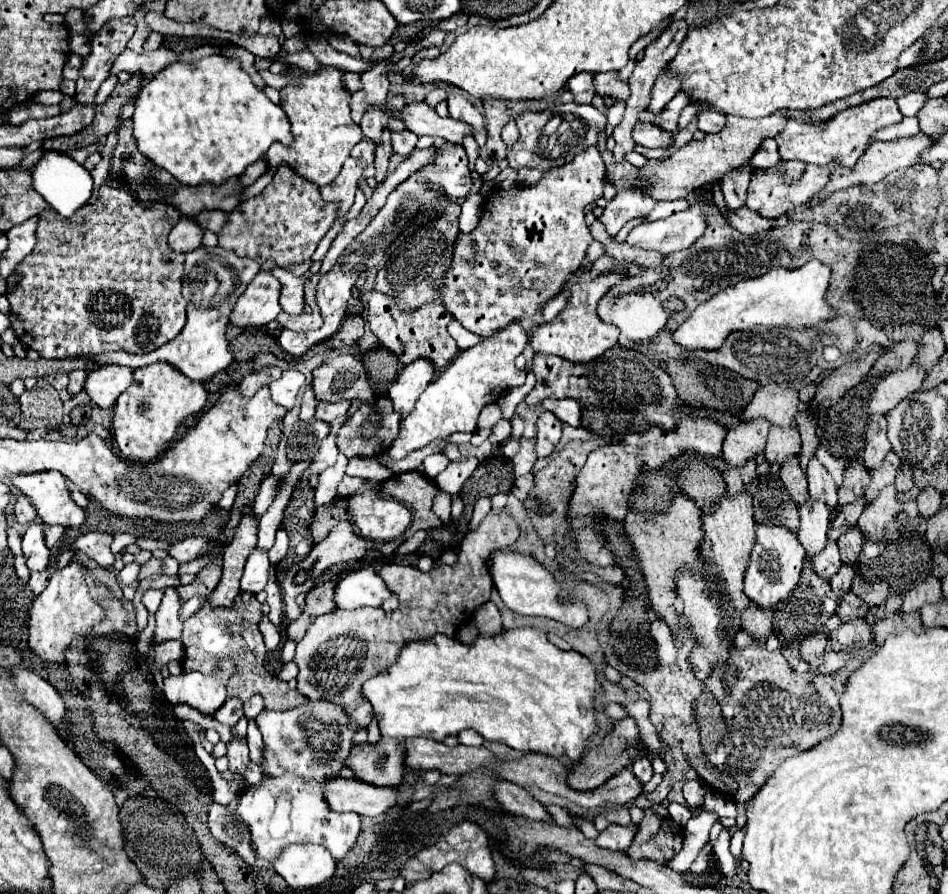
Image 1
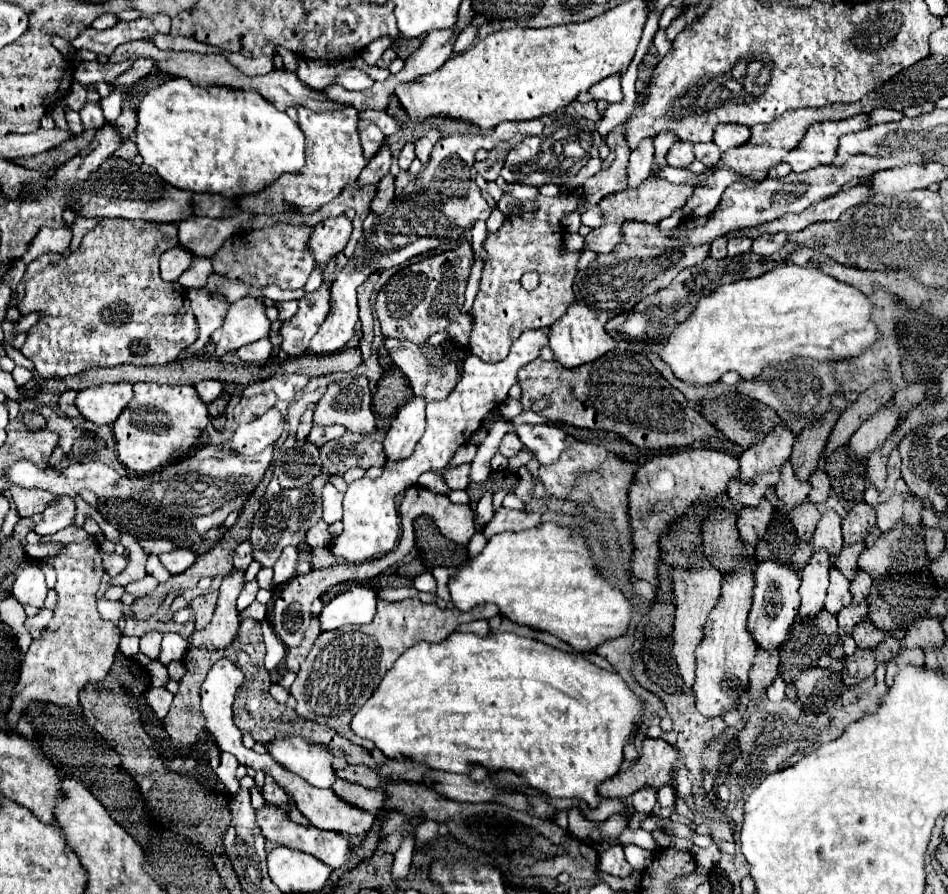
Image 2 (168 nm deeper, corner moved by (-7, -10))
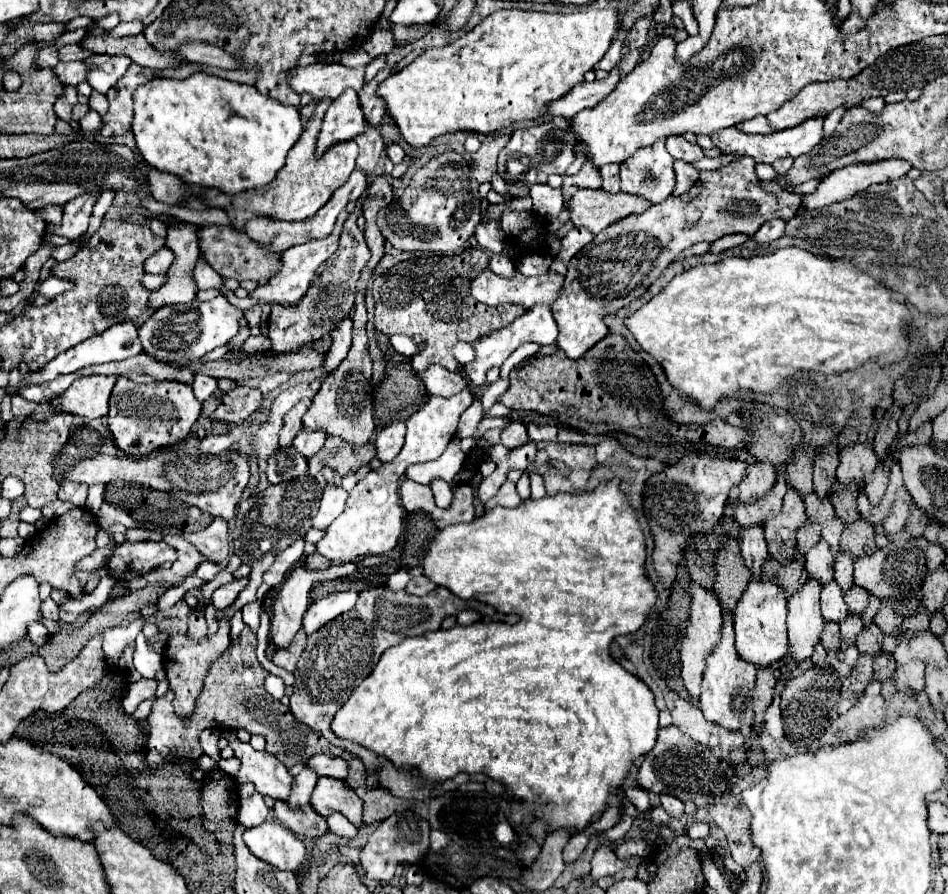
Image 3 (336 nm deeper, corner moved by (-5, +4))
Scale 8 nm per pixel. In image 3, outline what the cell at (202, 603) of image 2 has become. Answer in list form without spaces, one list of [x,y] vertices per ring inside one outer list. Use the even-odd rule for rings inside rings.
[[[193,608],[191,614],[189,614],[189,632],[187,632],[187,636],[201,640],[205,634],[207,634],[207,622],[205,622],[203,610]]]

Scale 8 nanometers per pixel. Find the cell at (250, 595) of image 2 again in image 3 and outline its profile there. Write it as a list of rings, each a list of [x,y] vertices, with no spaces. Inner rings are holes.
[[[235,578],[233,582],[219,586],[219,588],[213,592],[213,604],[215,604],[215,608],[217,608],[217,610],[223,610],[223,608],[227,608],[227,606],[232,604],[239,592],[247,586],[247,582],[249,582],[247,578]]]

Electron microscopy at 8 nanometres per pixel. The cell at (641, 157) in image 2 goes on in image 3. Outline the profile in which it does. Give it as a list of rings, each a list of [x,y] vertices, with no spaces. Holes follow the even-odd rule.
[[[607,164],[601,168],[603,174],[603,188],[611,192],[619,192],[619,164]]]

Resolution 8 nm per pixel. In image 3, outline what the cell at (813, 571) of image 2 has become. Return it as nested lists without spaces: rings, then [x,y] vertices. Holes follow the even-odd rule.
[[[807,578],[807,582],[789,596],[787,608],[787,630],[789,630],[789,648],[797,662],[811,658],[815,644],[823,632],[823,616],[819,606],[819,594],[823,584],[817,578]]]

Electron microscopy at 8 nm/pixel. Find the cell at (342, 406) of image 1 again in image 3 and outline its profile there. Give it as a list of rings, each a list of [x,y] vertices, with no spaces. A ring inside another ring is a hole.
[[[301,430],[301,432],[295,436],[293,446],[295,446],[305,458],[311,458],[315,452],[321,450],[325,438],[327,438],[327,434],[323,434],[323,430],[313,430],[313,432]]]

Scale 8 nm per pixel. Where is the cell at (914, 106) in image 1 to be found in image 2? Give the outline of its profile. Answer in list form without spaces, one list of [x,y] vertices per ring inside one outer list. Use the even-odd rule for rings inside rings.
[[[877,108],[873,114],[869,114],[871,124],[881,124],[881,122],[897,122],[901,120],[903,114],[897,110],[887,110],[887,108]]]

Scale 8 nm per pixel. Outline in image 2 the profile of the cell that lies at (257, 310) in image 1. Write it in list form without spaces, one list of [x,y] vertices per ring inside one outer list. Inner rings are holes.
[[[245,296],[233,302],[225,314],[223,326],[213,332],[213,346],[215,358],[221,358],[227,352],[235,352],[245,344],[251,344],[259,338],[269,336],[269,318],[265,316],[263,298]]]

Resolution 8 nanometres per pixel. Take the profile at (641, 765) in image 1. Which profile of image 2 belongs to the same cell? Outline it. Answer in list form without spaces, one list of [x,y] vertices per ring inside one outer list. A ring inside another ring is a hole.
[[[641,788],[641,792],[635,792],[631,796],[631,806],[637,812],[645,812],[651,814],[653,806],[657,802],[657,792],[653,792],[653,788]]]

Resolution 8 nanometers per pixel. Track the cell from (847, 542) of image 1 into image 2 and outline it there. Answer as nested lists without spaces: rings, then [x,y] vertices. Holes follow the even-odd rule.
[[[857,570],[857,578],[855,578],[853,584],[851,584],[853,600],[855,600],[855,602],[861,602],[863,598],[869,596],[869,590],[871,590],[871,578],[869,578],[865,572]]]

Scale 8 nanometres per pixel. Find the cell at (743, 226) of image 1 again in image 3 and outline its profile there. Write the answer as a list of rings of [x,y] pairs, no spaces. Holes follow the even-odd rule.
[[[771,220],[771,222],[763,224],[763,226],[753,234],[753,238],[755,238],[759,244],[773,242],[773,240],[777,240],[779,236],[783,236],[783,230],[785,230],[785,222],[783,222],[783,220]]]

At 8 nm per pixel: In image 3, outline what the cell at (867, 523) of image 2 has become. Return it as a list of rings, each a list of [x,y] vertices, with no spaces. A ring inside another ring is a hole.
[[[859,516],[855,522],[845,524],[845,530],[841,532],[841,550],[853,554],[855,558],[861,558],[865,554],[871,554],[875,550],[875,528],[871,522],[867,522],[863,516]]]

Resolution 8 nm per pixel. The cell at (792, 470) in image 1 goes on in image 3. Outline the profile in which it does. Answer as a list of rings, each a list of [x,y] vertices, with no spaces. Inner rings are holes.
[[[807,518],[803,522],[803,526],[797,530],[797,546],[799,546],[801,554],[805,554],[819,540],[819,536],[821,536],[821,526],[815,520]]]

